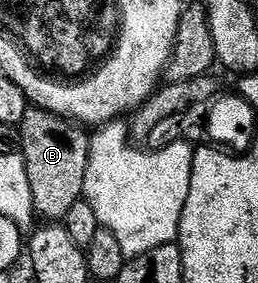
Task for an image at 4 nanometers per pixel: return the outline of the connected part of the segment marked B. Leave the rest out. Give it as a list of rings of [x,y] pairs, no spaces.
[[[42,106],[25,107],[22,115],[20,153],[27,166],[35,215],[45,223],[63,223],[75,202],[83,197],[91,135],[84,126],[53,114]]]

